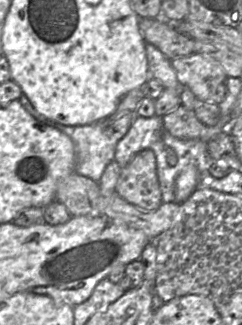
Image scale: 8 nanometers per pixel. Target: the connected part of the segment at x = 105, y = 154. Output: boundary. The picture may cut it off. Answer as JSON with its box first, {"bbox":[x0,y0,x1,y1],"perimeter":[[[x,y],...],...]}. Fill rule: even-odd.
{"bbox":[48,119,116,182],"perimeter":[[[100,119],[82,126],[66,126],[48,120],[54,127],[71,138],[75,146],[75,172],[99,182],[106,166],[114,159],[116,142],[106,134]]]}

